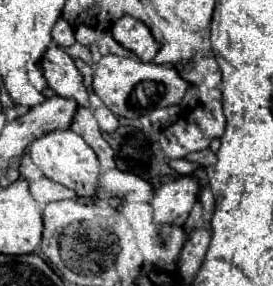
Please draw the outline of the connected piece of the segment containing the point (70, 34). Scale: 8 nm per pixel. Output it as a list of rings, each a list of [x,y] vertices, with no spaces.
[[[58,20],[52,28],[52,40],[62,46],[62,48],[68,48],[72,44],[76,44],[76,38],[74,38],[74,30],[68,26],[68,22],[64,20]]]

